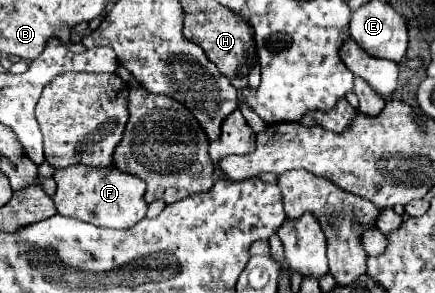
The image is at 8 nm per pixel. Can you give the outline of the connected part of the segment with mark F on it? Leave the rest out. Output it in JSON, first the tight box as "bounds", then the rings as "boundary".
{"bounds":[53,166,145,228],"boundary":[[[69,166],[65,170],[55,170],[53,178],[57,182],[53,202],[61,216],[71,216],[103,228],[131,228],[145,218],[145,182],[119,172],[115,166],[107,166],[101,170],[89,166]]]}

